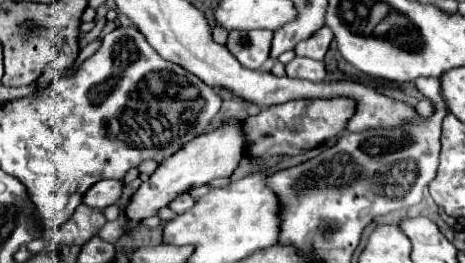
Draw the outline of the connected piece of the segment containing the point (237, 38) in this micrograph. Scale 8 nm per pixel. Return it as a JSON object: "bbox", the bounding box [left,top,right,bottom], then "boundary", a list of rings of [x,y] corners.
{"bbox":[227,29,273,69],"boundary":[[[251,29],[251,31],[229,31],[227,49],[247,69],[259,69],[269,59],[273,31]]]}

